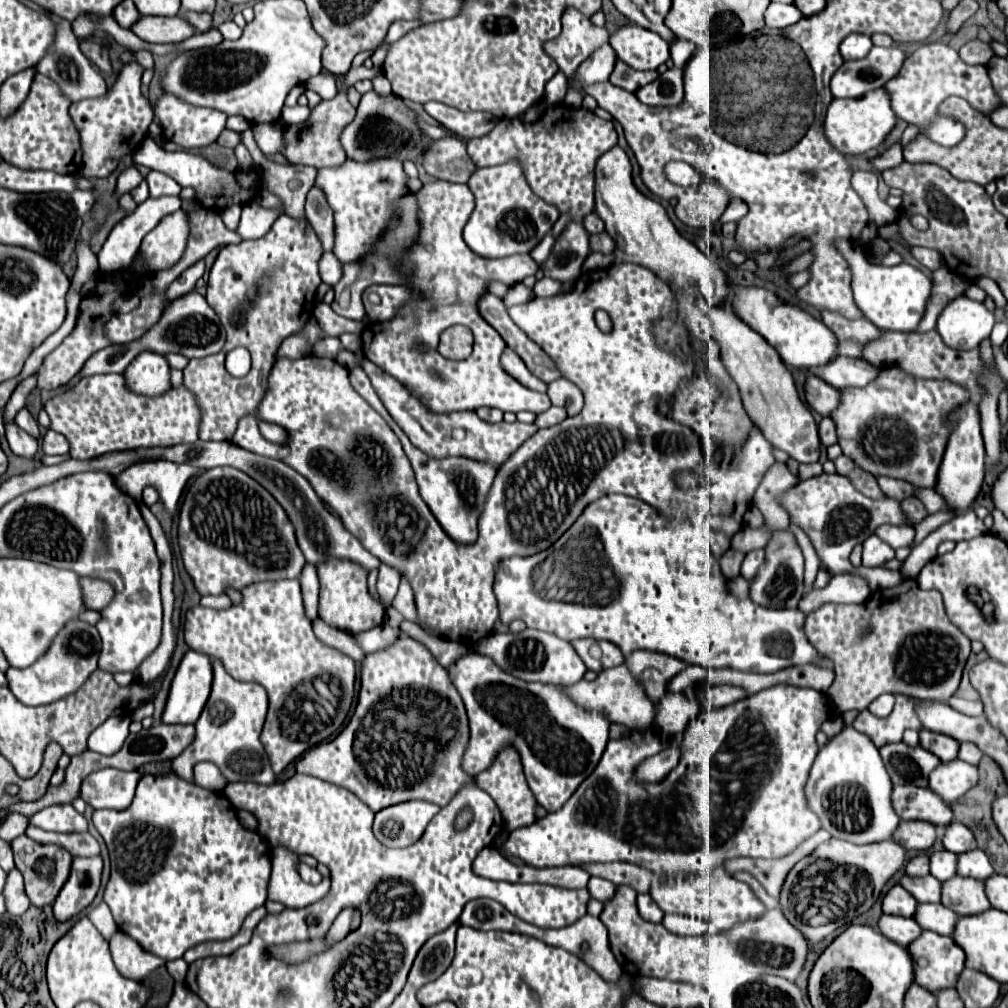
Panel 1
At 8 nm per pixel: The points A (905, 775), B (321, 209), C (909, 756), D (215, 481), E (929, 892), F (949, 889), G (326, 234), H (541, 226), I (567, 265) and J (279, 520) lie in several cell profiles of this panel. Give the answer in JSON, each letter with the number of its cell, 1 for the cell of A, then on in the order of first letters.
{"A":1,"B":2,"C":1,"D":3,"E":4,"F":5,"G":2,"H":6,"I":7,"J":3}

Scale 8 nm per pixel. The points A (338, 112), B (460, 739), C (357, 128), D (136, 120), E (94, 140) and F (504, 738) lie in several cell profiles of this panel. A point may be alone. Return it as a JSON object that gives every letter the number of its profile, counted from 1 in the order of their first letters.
{"A":1,"B":2,"C":3,"D":4,"E":4,"F":5}

